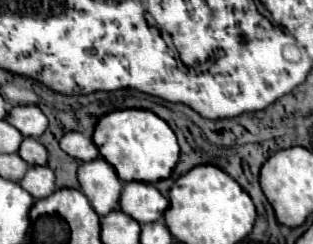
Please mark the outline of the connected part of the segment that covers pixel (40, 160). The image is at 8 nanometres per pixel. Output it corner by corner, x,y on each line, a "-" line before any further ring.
31,137
23,139
23,143
21,143
17,153
29,165
45,165
47,163
47,151
37,139
31,139

